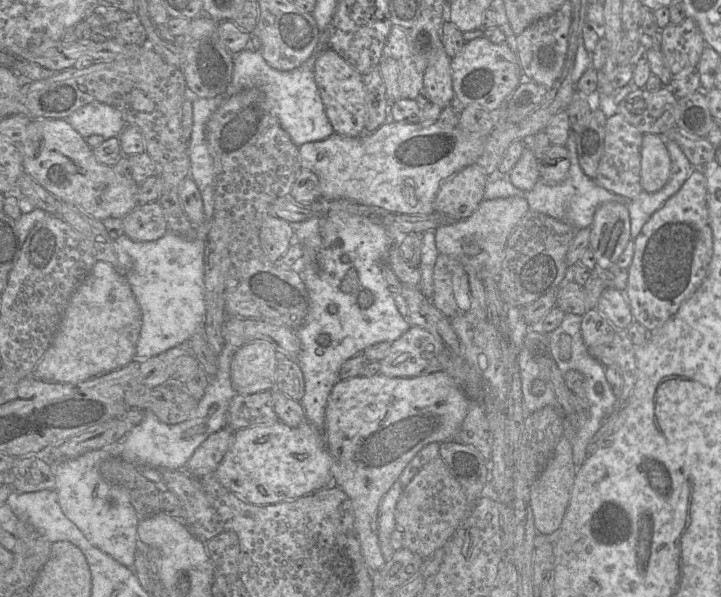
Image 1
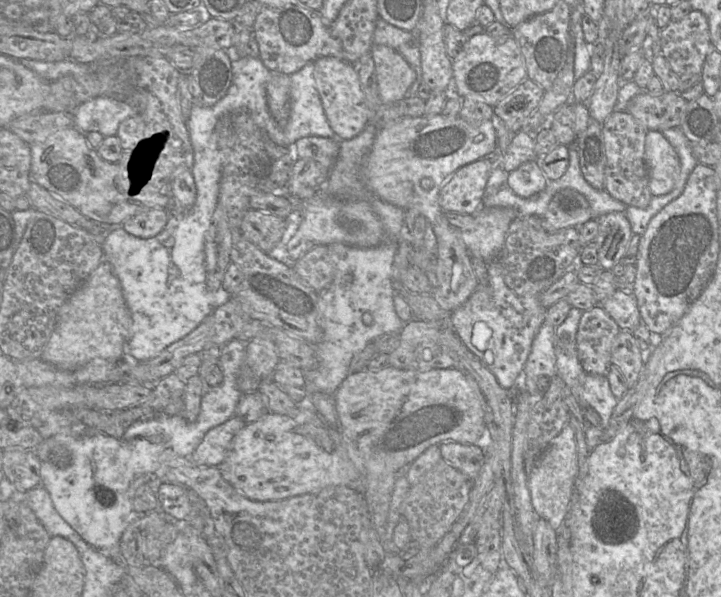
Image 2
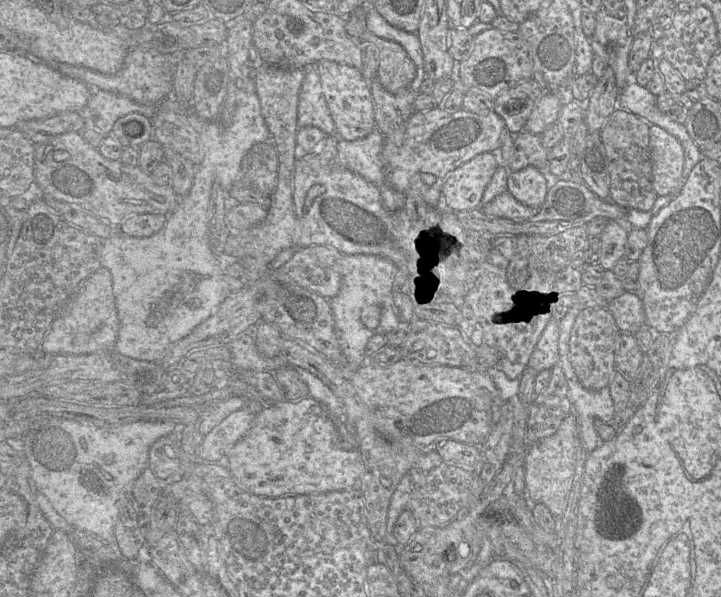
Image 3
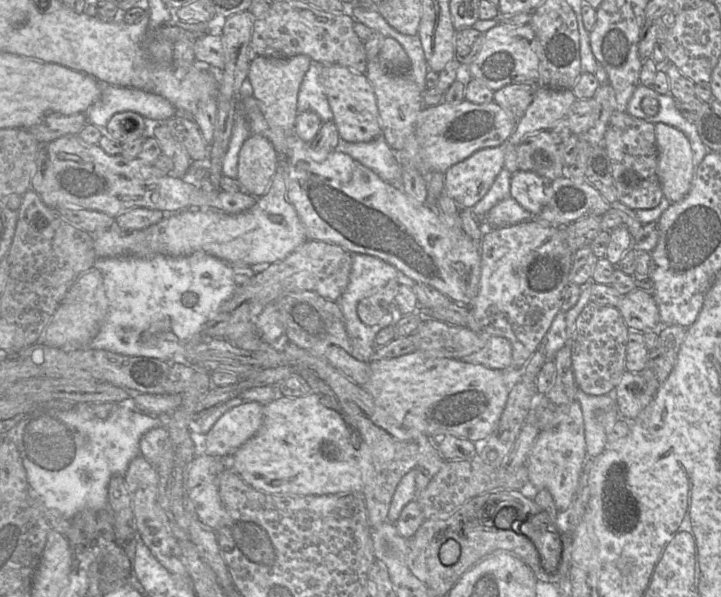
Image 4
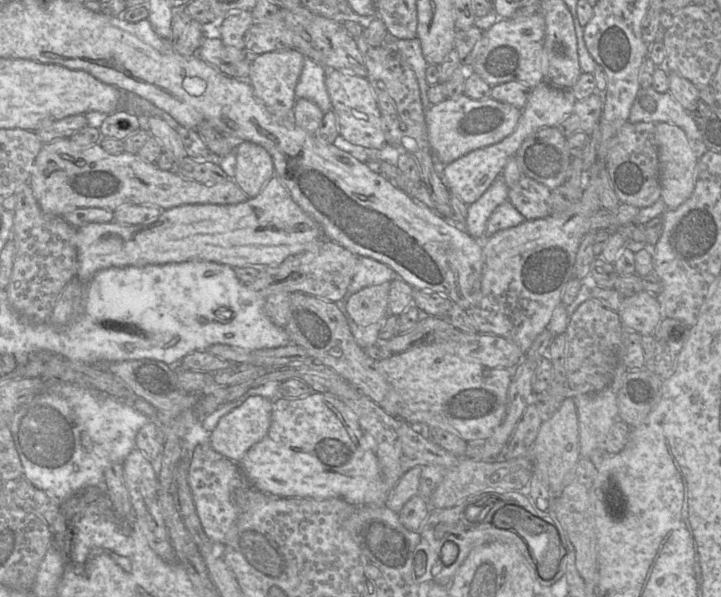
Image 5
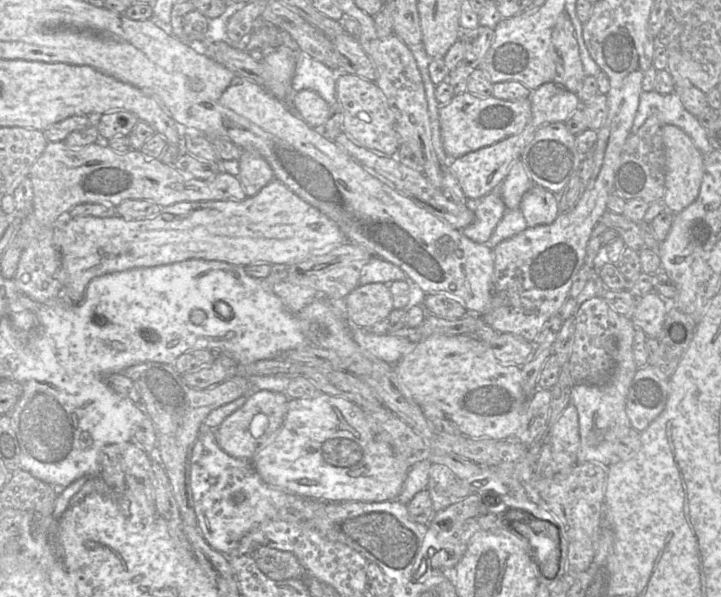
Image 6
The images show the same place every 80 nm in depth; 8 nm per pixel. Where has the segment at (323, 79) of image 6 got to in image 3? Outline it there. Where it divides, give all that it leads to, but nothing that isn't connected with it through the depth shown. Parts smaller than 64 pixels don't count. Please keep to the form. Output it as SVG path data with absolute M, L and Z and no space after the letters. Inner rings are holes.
M317 66L305 68L299 94L297 127L314 126L327 135L336 135L336 127L325 101Z

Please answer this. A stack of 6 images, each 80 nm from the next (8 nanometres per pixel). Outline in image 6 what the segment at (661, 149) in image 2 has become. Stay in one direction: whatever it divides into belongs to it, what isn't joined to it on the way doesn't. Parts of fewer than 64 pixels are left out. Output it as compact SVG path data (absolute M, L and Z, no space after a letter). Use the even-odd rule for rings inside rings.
M663 125L662 138L666 157L665 194L666 209L679 213L692 204L698 197L703 173L704 155L696 148L691 138L679 127Z

